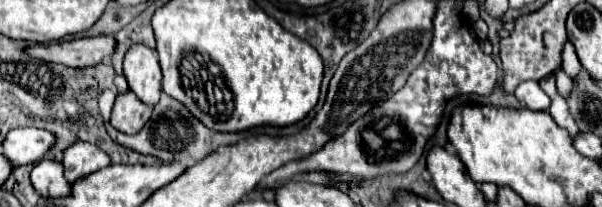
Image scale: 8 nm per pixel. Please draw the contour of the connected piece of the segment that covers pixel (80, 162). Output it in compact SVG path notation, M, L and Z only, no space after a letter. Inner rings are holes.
M78 142L62 152L62 164L64 164L66 180L76 182L82 176L106 168L110 164L110 158L98 146L90 142Z

